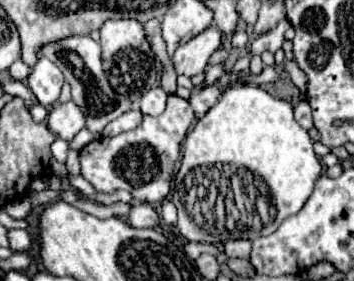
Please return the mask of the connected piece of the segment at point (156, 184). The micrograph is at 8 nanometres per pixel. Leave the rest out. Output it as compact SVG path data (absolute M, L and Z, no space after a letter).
M169 94L167 98L167 110L161 116L143 116L143 122L139 128L135 128L133 132L137 132L137 138L133 142L133 134L131 132L123 132L119 136L101 136L99 140L89 142L81 152L79 152L79 160L81 160L81 176L85 180L89 180L93 184L93 188L97 192L115 192L115 190L127 190L131 192L131 196L139 202L149 202L149 204L157 204L161 200L165 200L165 196L169 194L169 184L173 178L173 166L181 154L181 142L187 134L187 128L195 122L195 112L189 104L189 100L177 96L177 94Z

